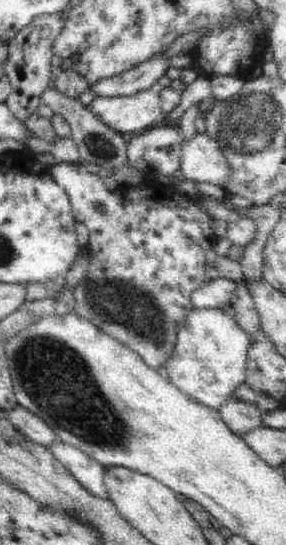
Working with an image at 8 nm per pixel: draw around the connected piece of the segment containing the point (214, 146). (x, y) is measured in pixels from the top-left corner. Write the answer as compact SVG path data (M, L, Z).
M196 133L194 138L183 141L180 170L185 178L196 182L209 182L223 188L229 173L227 158L213 138Z

